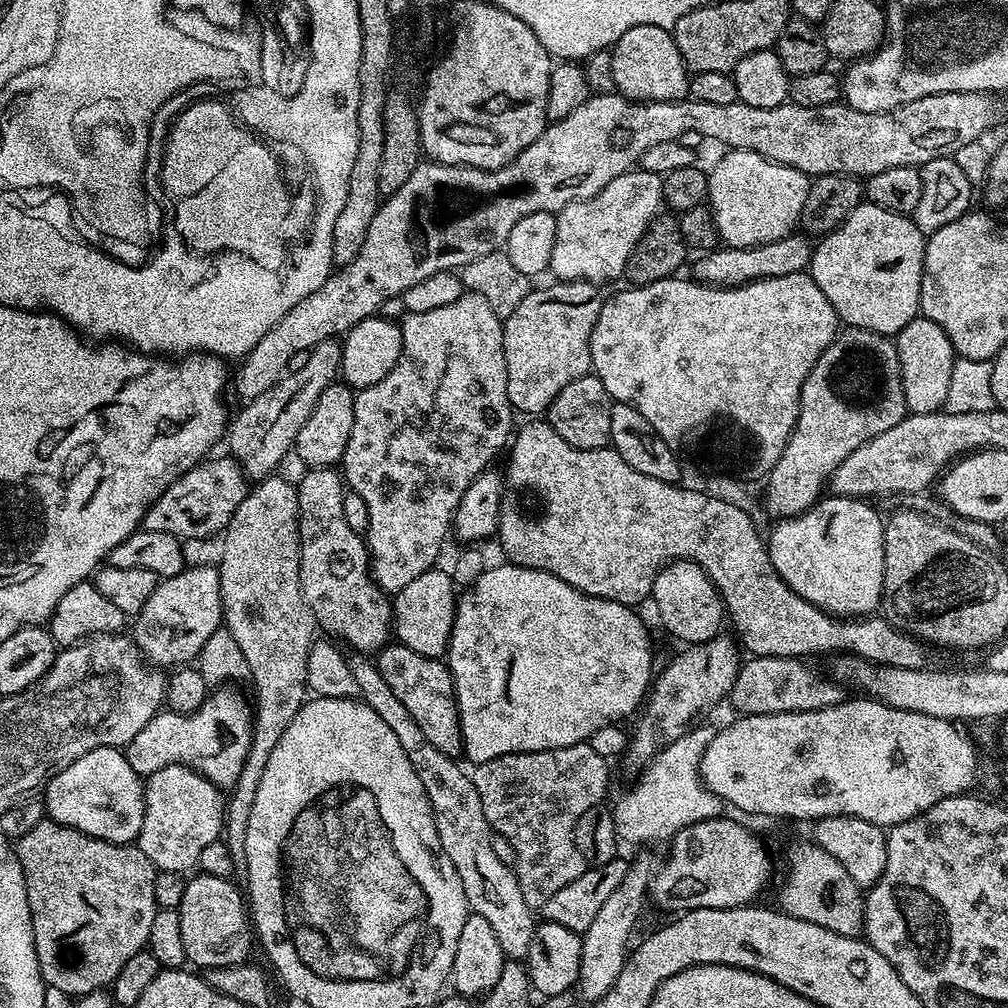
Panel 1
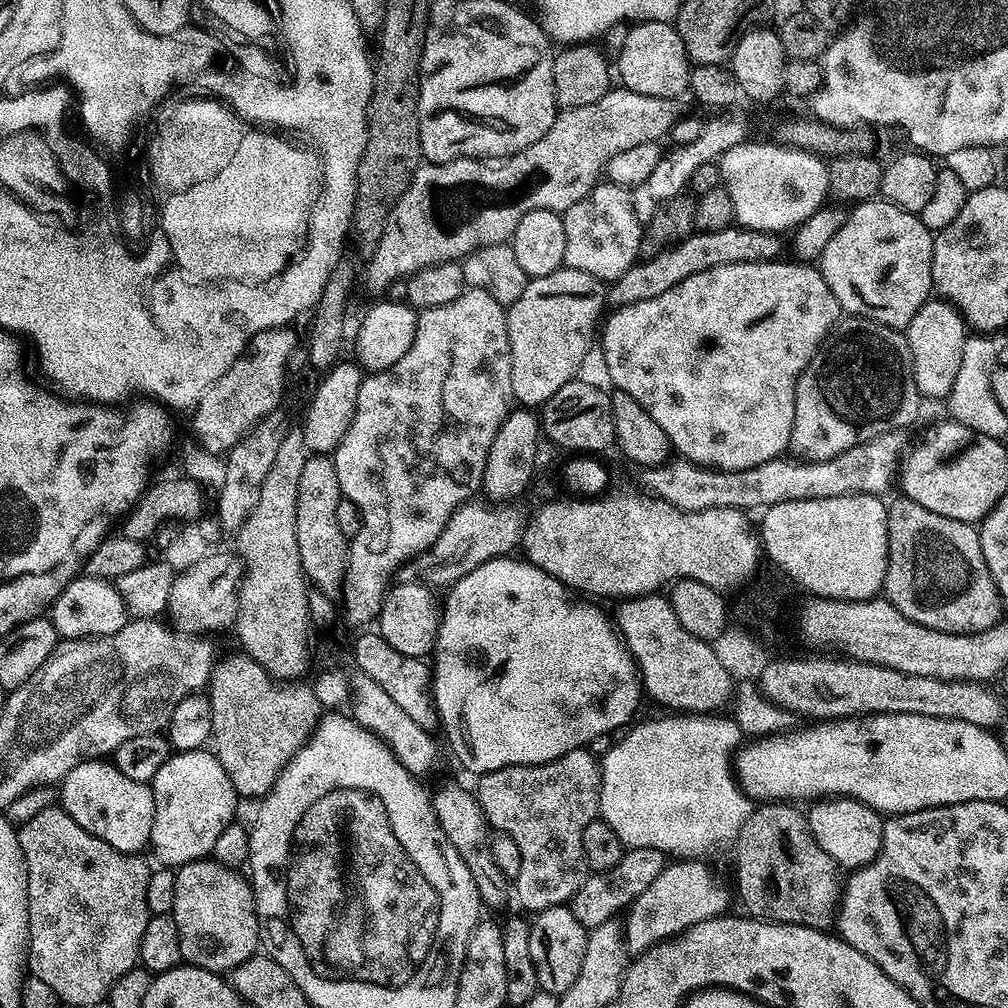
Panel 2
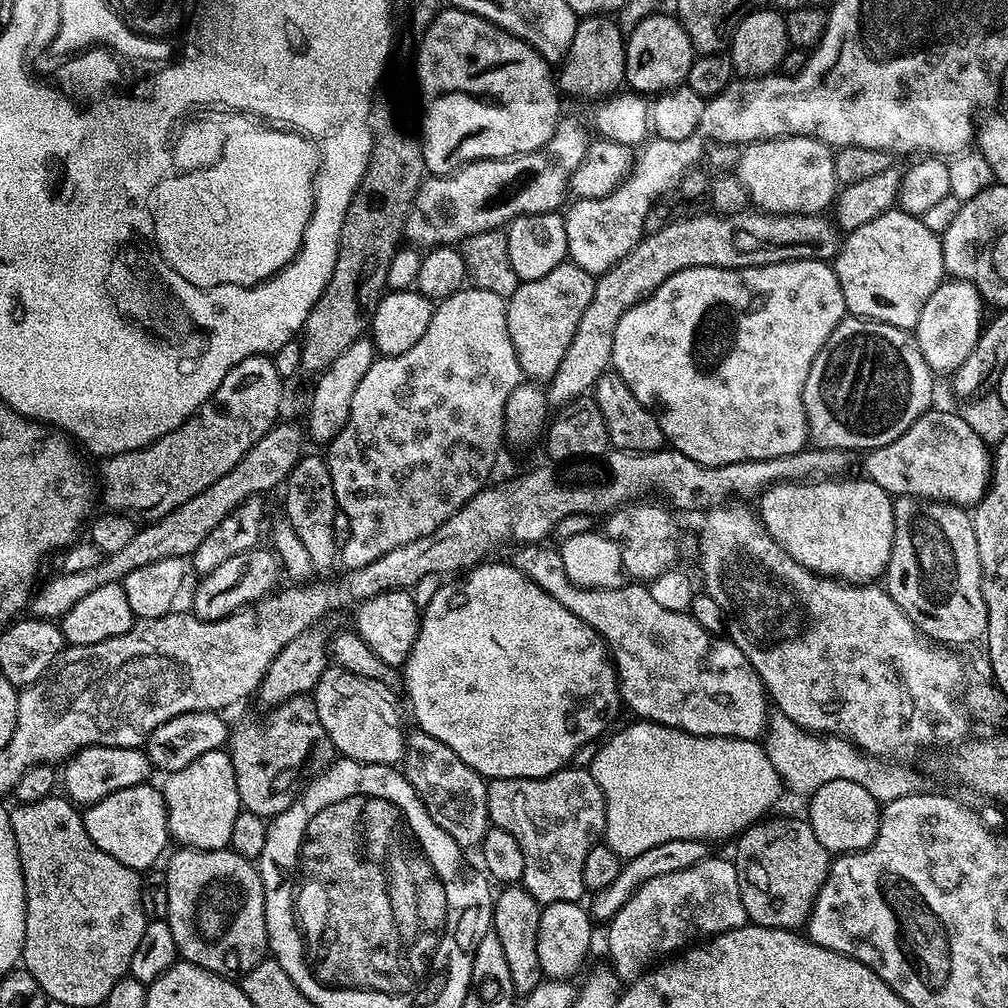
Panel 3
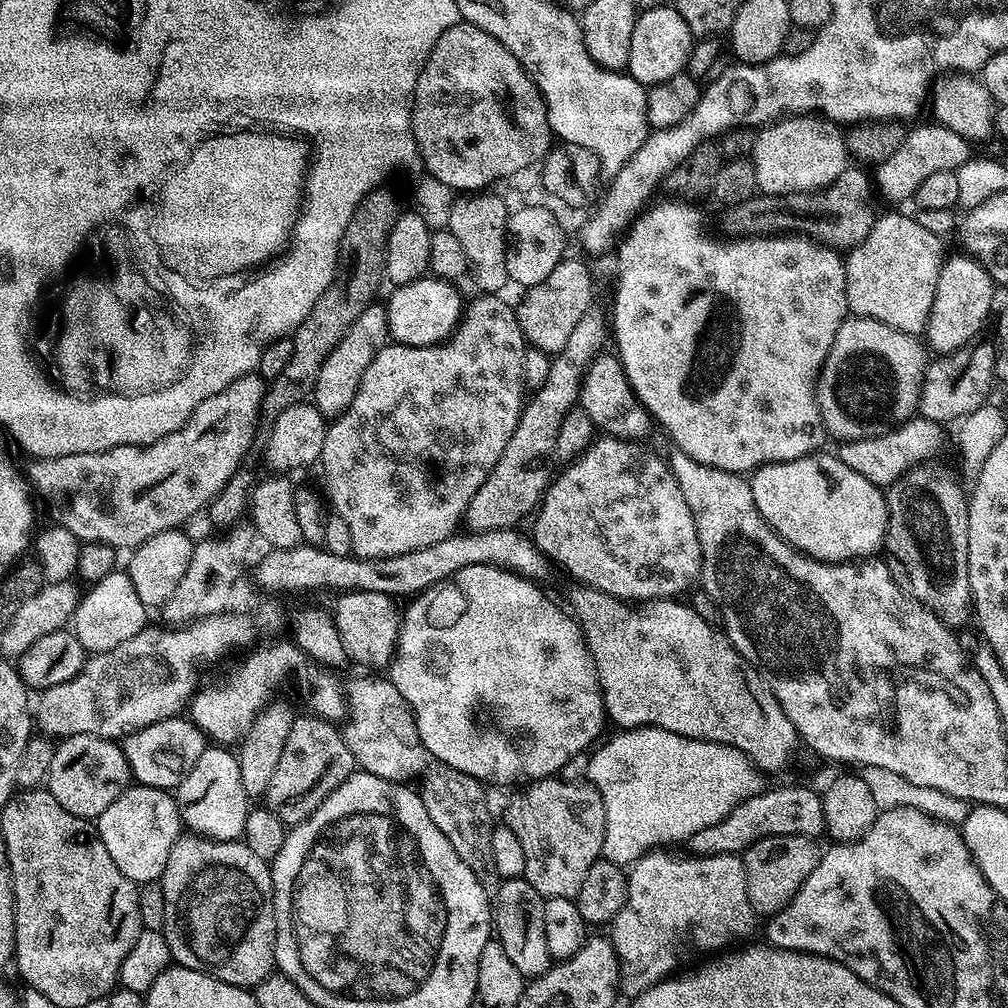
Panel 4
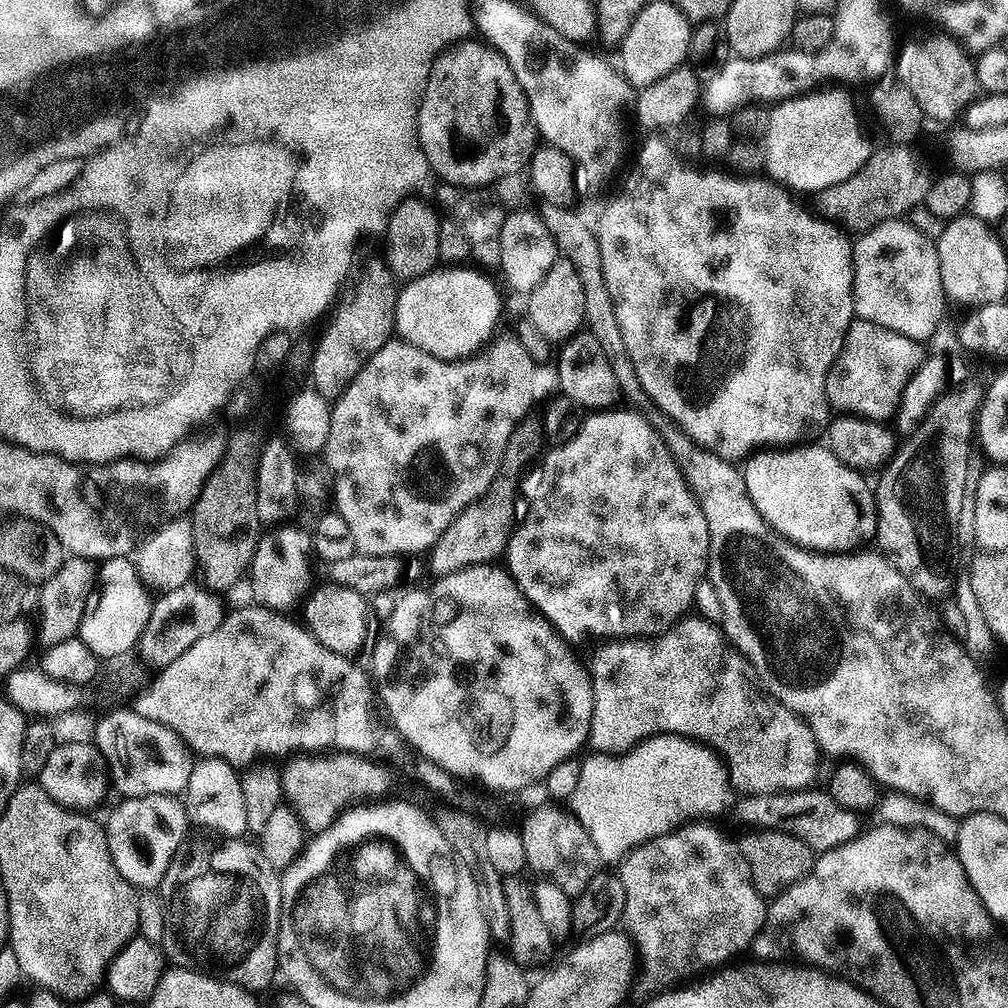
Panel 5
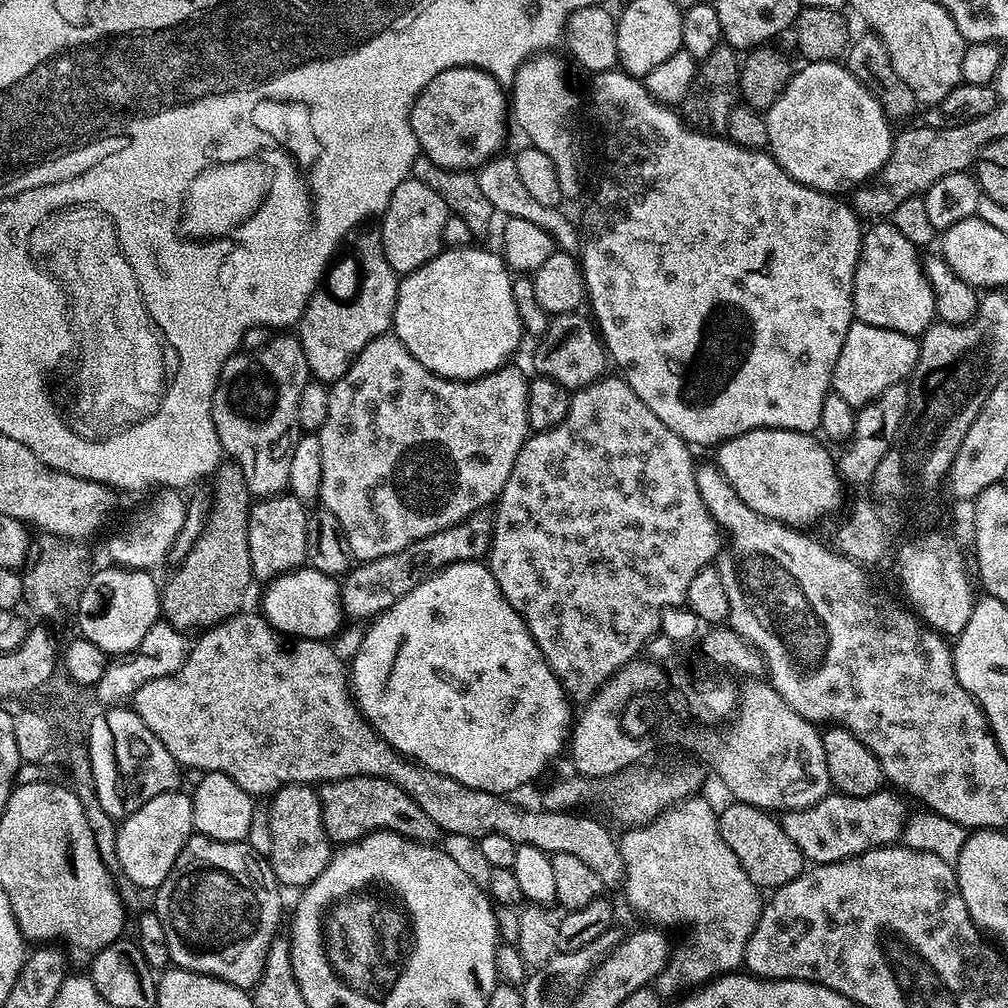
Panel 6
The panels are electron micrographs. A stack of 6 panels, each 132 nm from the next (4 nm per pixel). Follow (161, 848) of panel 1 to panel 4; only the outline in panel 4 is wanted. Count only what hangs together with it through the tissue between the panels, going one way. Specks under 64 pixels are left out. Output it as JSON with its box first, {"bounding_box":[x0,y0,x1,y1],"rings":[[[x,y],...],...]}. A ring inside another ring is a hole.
{"bounding_box":[174,746,250,841],"rings":[[[224,746],[205,747],[202,758],[194,762],[194,770],[182,778],[174,790],[180,808],[180,823],[189,833],[206,836],[209,840],[239,841],[244,835],[250,811],[250,797],[242,790],[240,761],[235,751]]]}

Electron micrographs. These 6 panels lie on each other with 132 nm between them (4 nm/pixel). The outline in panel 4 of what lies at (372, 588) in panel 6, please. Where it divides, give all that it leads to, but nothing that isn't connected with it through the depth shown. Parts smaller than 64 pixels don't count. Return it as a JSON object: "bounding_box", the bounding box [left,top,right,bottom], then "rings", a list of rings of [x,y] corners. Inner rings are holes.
{"bounding_box":[463,314,610,532],"rings":[[[595,314],[583,316],[578,321],[578,326],[574,326],[564,349],[552,356],[550,374],[546,382],[533,391],[536,393],[533,396],[531,393],[527,397],[524,409],[520,412],[518,426],[514,426],[514,434],[510,434],[510,442],[506,442],[506,450],[502,450],[502,458],[498,458],[498,466],[494,466],[486,482],[478,486],[478,494],[470,498],[470,506],[464,512],[463,519],[467,531],[490,532],[503,528],[516,528],[519,520],[527,521],[537,511],[550,483],[548,456],[550,460],[555,453],[558,426],[562,426],[564,415],[571,408],[577,407],[584,371],[593,357],[605,351],[604,339],[607,336],[609,339],[610,332],[606,327],[605,319],[603,322]]]}

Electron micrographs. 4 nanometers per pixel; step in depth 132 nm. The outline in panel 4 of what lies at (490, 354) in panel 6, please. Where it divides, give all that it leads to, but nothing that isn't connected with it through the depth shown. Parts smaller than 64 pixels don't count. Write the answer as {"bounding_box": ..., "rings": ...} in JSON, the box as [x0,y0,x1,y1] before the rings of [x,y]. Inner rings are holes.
{"bounding_box":[386,278,462,348],"rings":[[[425,278],[399,285],[393,291],[396,293],[386,300],[391,339],[397,344],[409,344],[419,348],[448,340],[462,319],[460,292],[456,288],[459,287],[455,283],[439,278]]]}

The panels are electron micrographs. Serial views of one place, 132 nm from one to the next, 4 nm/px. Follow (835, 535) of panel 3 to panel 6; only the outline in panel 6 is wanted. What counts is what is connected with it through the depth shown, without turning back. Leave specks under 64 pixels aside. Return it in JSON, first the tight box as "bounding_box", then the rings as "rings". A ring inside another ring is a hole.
{"bounding_box":[714,428,842,526],"rings":[[[756,428],[752,432],[747,432],[741,436],[735,436],[729,440],[725,440],[723,444],[715,449],[716,458],[714,464],[719,469],[721,475],[726,477],[730,482],[730,486],[734,486],[734,490],[738,494],[738,498],[742,498],[742,502],[746,506],[750,506],[750,510],[758,510],[758,514],[762,514],[771,520],[781,520],[782,523],[789,526],[804,526],[810,520],[816,519],[818,516],[824,515],[826,512],[832,511],[840,504],[840,486],[842,486],[841,477],[837,473],[837,461],[834,459],[833,453],[830,454],[822,445],[816,441],[815,435],[806,432],[791,432],[789,428]]]}

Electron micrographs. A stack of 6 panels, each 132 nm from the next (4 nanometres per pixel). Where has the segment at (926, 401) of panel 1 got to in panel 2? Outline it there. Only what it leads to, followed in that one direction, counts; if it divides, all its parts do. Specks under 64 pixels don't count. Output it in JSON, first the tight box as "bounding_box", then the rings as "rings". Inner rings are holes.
{"bounding_box":[906,298,966,401],"rings":[[[930,298],[910,318],[906,329],[914,382],[918,382],[921,397],[943,401],[954,386],[954,377],[958,374],[958,365],[962,363],[962,346],[966,335],[966,321],[955,305],[943,298]]]}

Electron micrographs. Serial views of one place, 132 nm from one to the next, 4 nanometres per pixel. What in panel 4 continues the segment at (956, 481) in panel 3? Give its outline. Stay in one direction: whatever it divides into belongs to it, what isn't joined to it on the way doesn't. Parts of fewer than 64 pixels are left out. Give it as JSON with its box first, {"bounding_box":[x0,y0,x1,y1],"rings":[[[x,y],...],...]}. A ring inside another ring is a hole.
{"bounding_box":[838,418,941,489],"rings":[[[923,418],[905,420],[903,424],[882,433],[861,440],[850,440],[839,445],[838,455],[842,463],[850,466],[854,474],[862,474],[866,482],[875,484],[877,488],[887,489],[904,472],[909,472],[914,465],[923,463],[936,448],[940,440],[941,425]]]}

